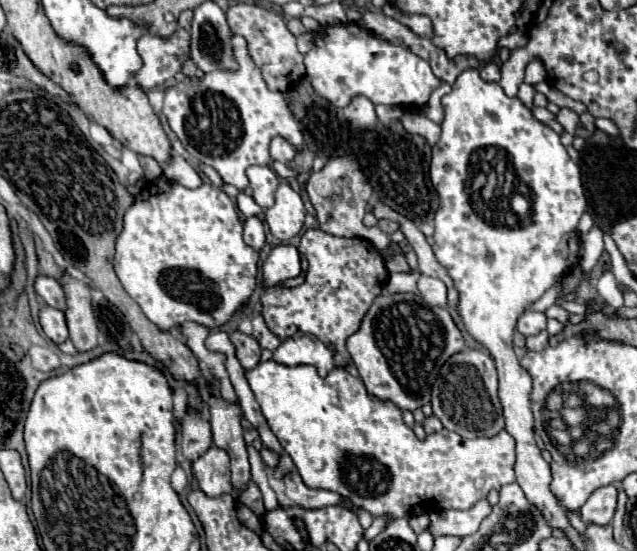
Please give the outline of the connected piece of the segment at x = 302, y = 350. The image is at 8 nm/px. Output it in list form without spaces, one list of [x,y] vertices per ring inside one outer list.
[[[302,334],[302,336],[292,336],[286,342],[282,342],[274,350],[274,362],[284,364],[284,366],[300,366],[300,364],[310,364],[318,370],[318,374],[324,378],[332,368],[334,352],[320,342],[314,336]]]

